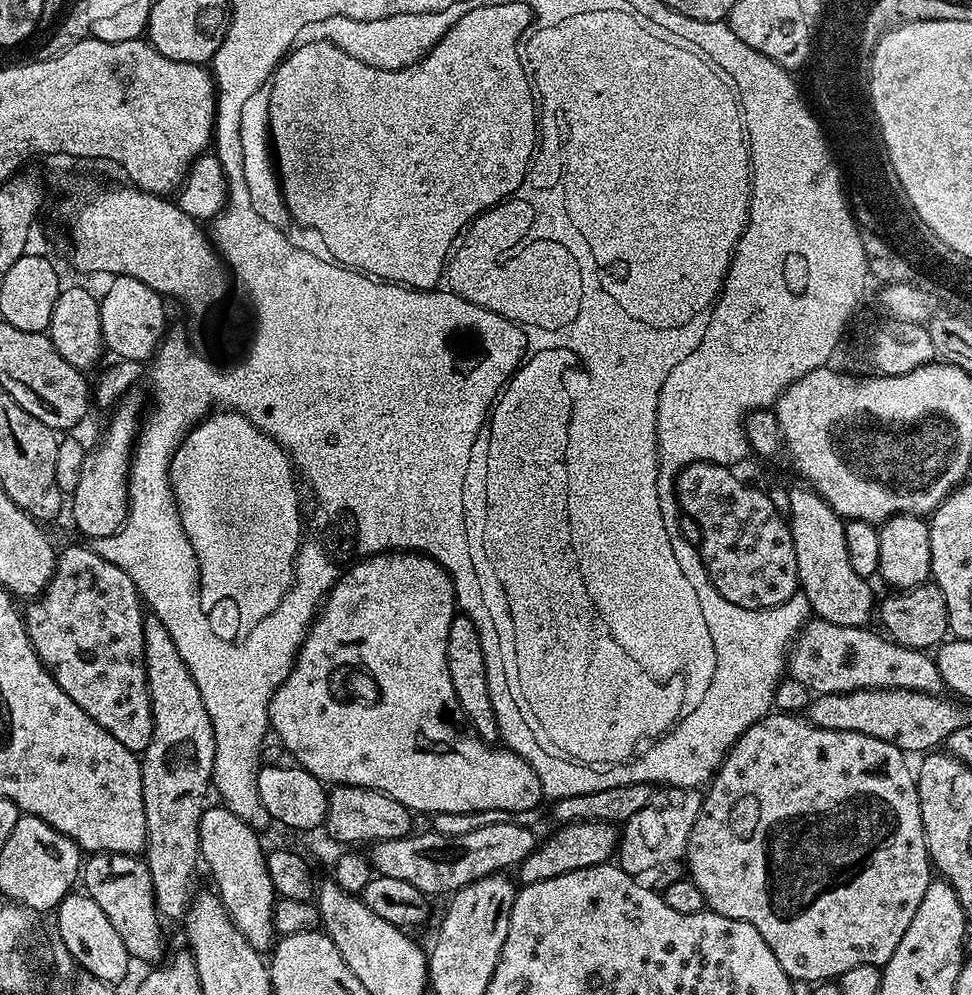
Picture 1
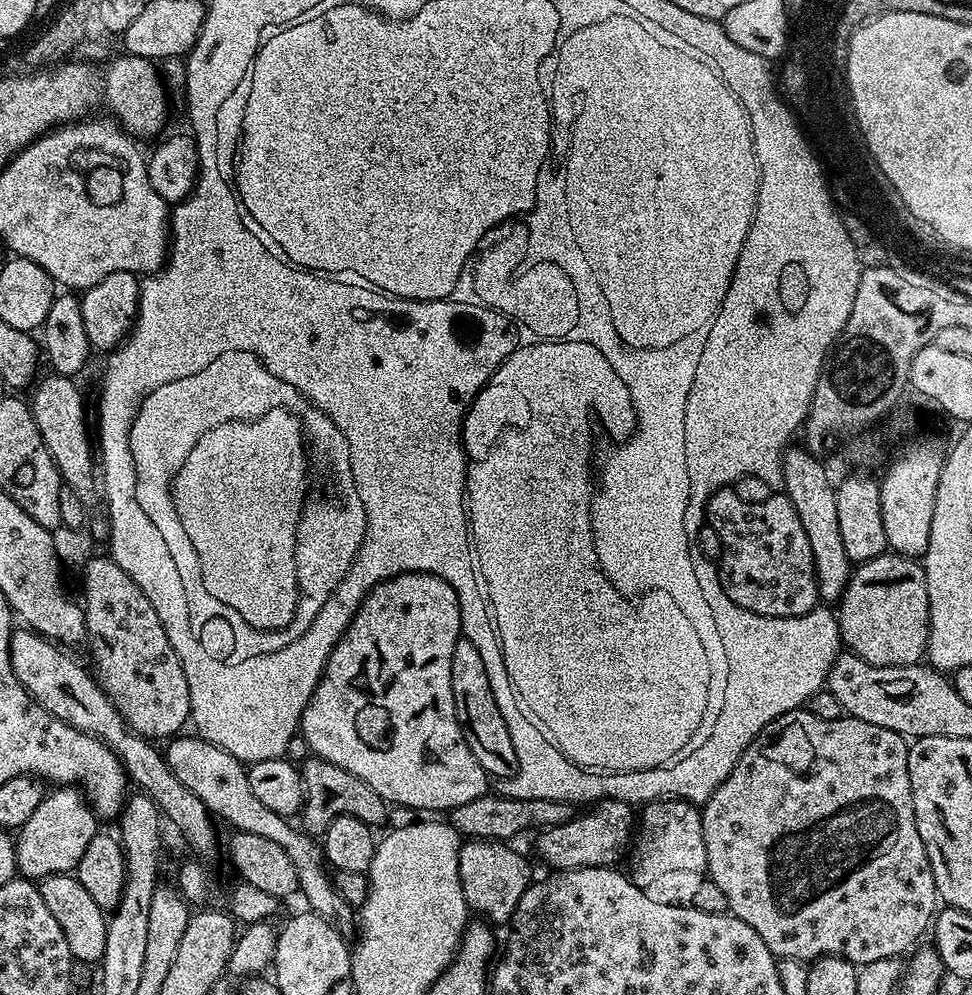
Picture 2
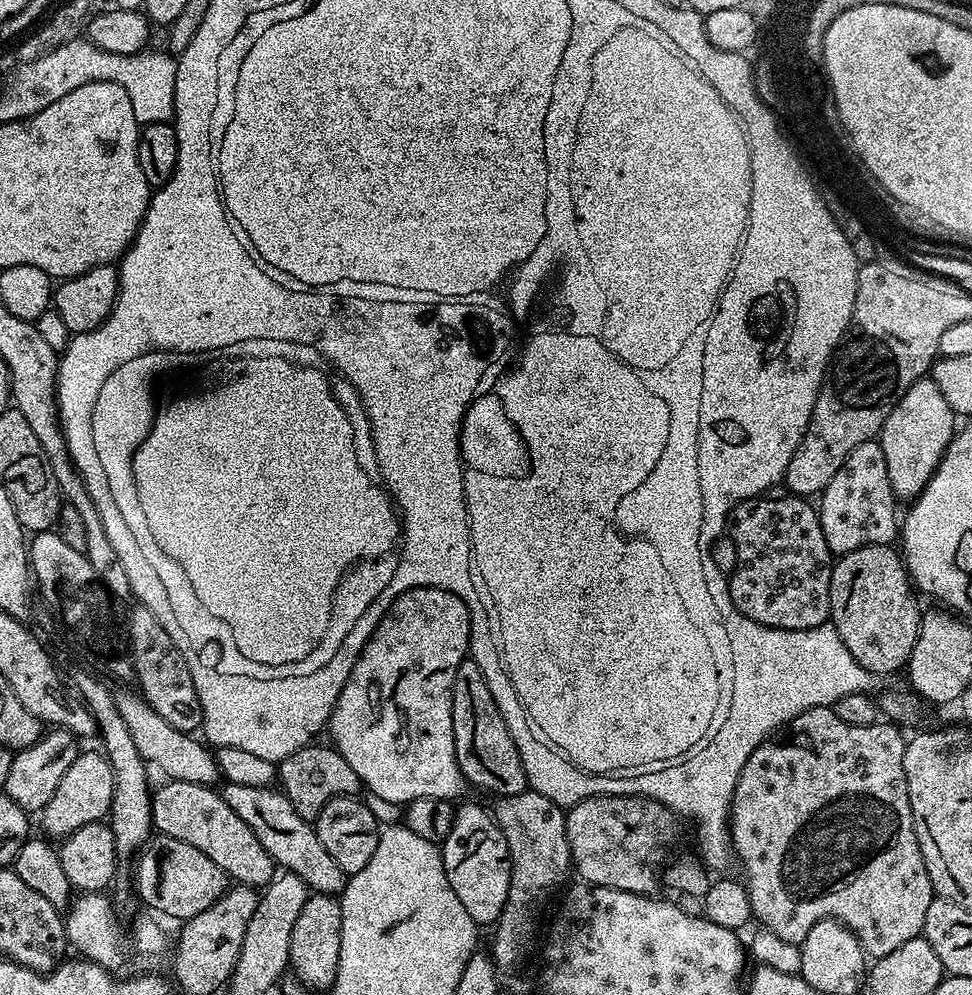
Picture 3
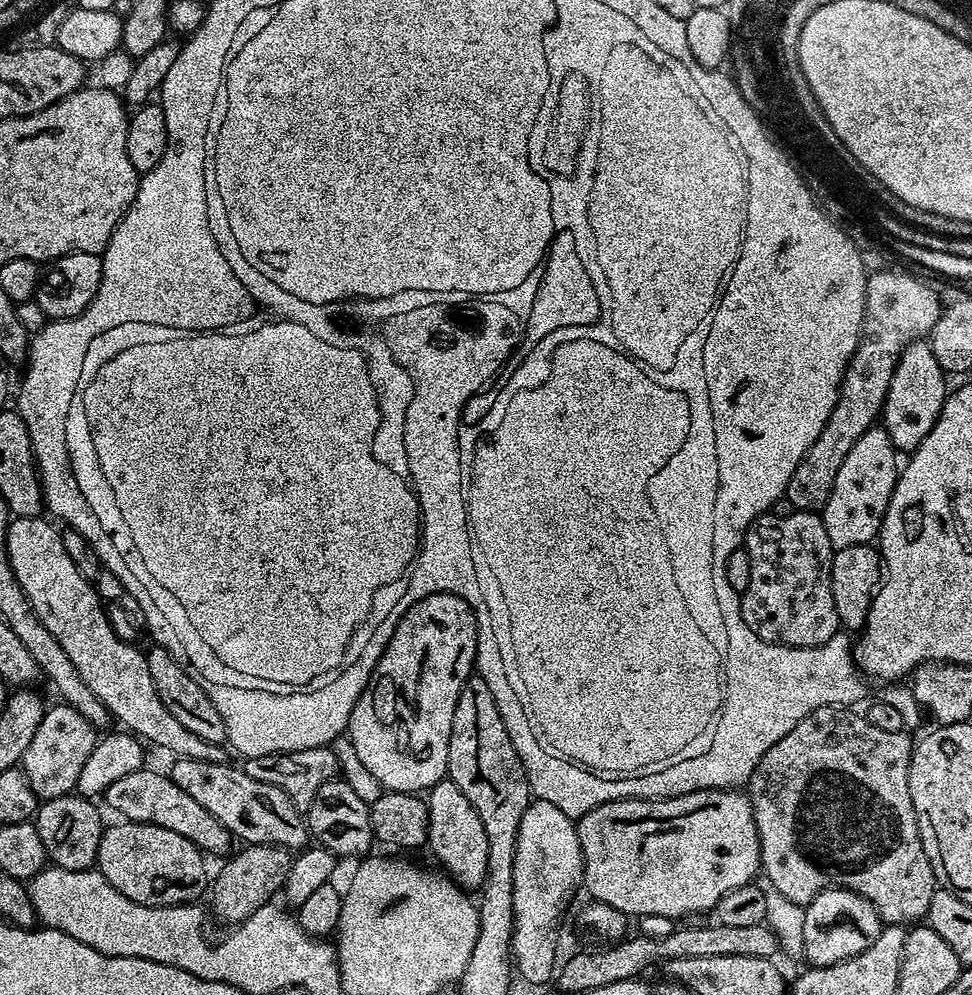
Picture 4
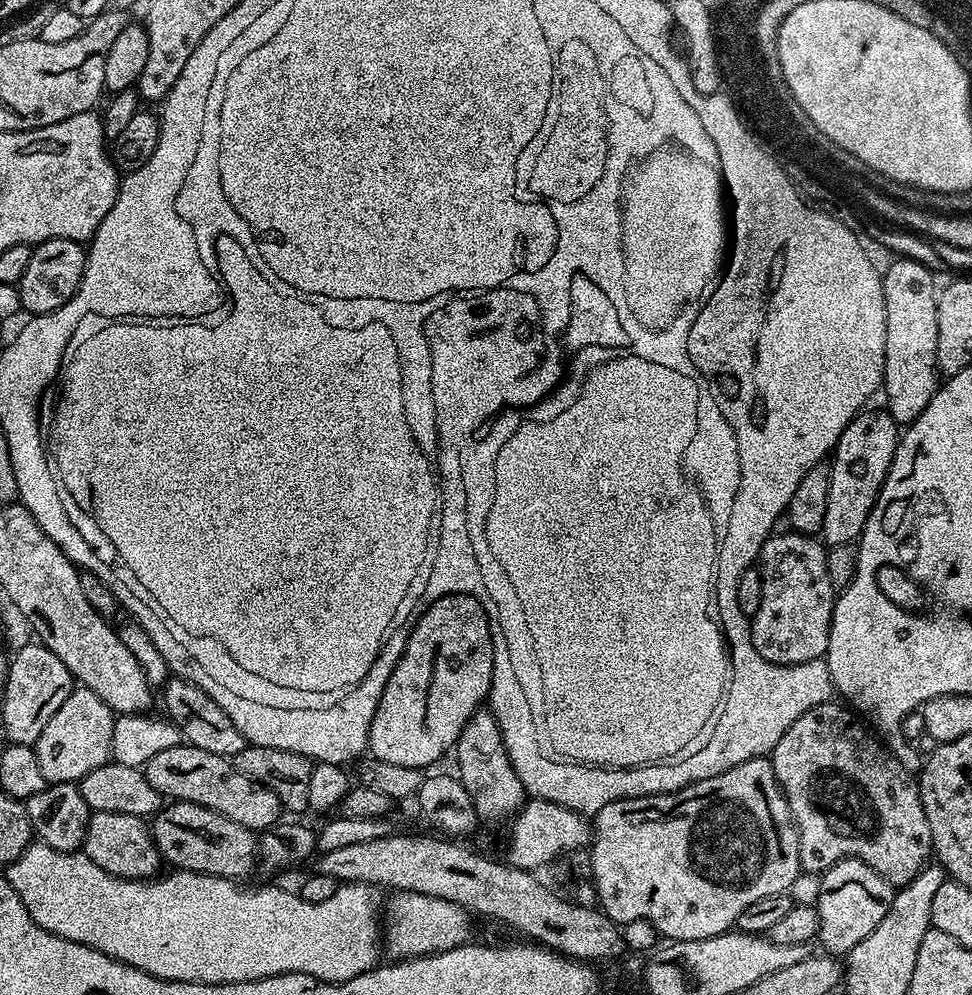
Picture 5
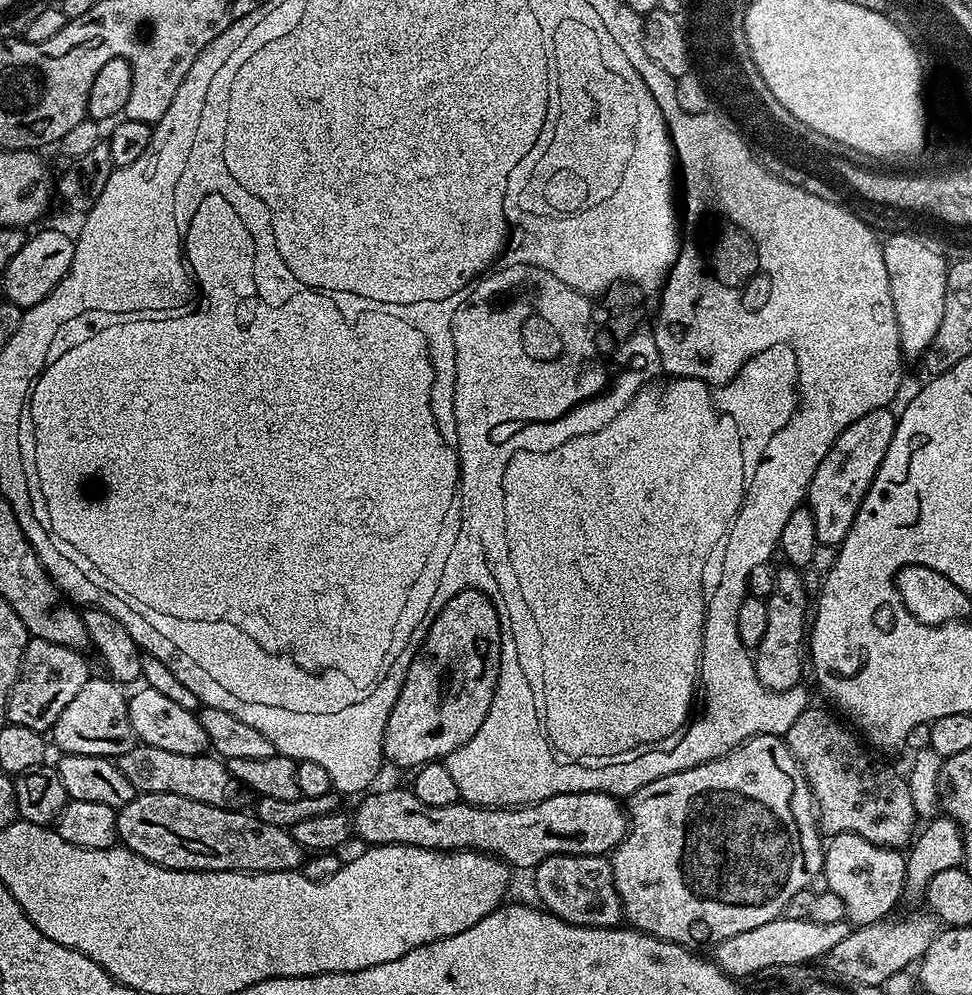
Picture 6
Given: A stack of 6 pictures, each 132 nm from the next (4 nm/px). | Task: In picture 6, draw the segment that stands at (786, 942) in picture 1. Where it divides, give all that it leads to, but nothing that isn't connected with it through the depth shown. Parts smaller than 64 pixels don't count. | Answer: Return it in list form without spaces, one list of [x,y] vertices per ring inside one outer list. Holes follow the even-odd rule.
[[[809,706],[805,712],[798,714],[798,719],[794,721],[794,726],[790,726],[786,737],[788,749],[792,751],[808,779],[812,799],[816,801],[821,829],[828,834],[853,832],[883,848],[907,849],[918,831],[918,817],[912,801],[913,789],[909,781],[905,777],[903,780],[890,765],[875,760],[871,756],[873,753],[845,728],[826,709]]]

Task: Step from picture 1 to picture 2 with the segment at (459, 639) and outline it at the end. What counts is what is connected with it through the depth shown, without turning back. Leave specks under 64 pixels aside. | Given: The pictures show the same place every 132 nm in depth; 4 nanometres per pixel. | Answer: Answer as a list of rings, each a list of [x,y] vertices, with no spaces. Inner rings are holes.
[[[462,638],[454,646],[454,658],[450,658],[450,686],[454,690],[460,729],[466,738],[466,746],[470,746],[470,754],[478,758],[478,766],[482,766],[489,777],[496,779],[497,776],[497,781],[512,779],[518,770],[518,754],[514,754],[514,742],[510,742],[506,718],[502,718],[502,710],[498,710],[490,686],[490,674],[486,674],[486,662],[482,662],[482,654],[478,654],[474,642]]]

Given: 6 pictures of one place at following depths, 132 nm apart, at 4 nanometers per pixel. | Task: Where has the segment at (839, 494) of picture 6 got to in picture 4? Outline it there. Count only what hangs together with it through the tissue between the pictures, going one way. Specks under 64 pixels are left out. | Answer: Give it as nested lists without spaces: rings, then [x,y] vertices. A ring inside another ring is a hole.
[[[873,426],[850,446],[850,454],[842,461],[838,475],[826,506],[822,509],[822,519],[826,534],[833,549],[859,544],[872,544],[880,535],[882,518],[890,502],[890,494],[896,485],[898,475],[898,449],[890,442],[890,434],[883,426]]]

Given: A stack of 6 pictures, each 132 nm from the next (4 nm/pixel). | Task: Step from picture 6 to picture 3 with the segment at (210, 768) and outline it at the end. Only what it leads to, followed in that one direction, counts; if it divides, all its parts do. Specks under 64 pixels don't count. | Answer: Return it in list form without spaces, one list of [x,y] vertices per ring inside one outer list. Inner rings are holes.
[[[225,783],[222,788],[222,795],[225,802],[254,830],[258,842],[266,846],[266,850],[271,854],[272,859],[284,872],[293,872],[298,878],[302,878],[313,893],[322,896],[339,897],[344,891],[346,883],[346,874],[334,858],[330,858],[330,853],[326,851],[326,846],[318,842],[318,834],[315,827],[309,821],[294,810],[283,791],[269,786],[238,786],[237,784]],[[276,791],[276,792],[275,792]]]

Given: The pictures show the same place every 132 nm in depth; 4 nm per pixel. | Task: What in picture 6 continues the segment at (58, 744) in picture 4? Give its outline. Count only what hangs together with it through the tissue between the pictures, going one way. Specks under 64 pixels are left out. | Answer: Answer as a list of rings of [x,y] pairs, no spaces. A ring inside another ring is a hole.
[[[93,675],[86,686],[82,686],[82,690],[74,694],[73,700],[67,704],[66,710],[62,710],[62,714],[58,714],[50,730],[50,740],[52,736],[53,742],[61,748],[61,753],[118,758],[135,748],[138,743],[134,726],[130,726],[125,689],[107,675],[99,675]]]

